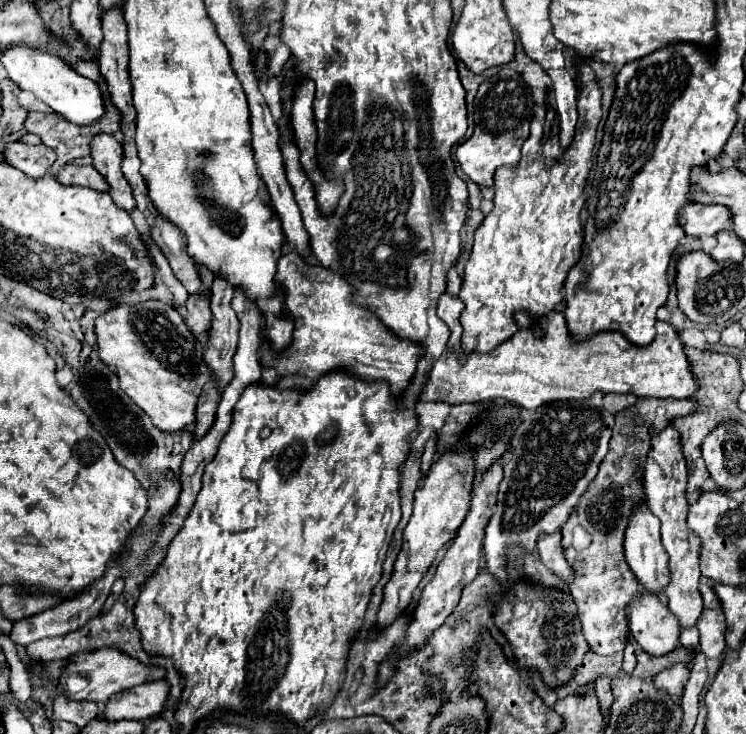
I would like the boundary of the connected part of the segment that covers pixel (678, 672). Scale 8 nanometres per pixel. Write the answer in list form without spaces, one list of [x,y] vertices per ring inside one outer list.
[[[687,664],[667,668],[665,672],[655,676],[655,686],[657,688],[665,688],[673,696],[673,700],[679,702],[681,696],[683,696],[683,686],[689,680],[689,674],[691,674],[691,670],[689,670]]]

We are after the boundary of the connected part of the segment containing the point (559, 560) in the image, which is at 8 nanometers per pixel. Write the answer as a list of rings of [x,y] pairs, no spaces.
[[[561,530],[553,534],[541,534],[537,540],[537,550],[545,566],[549,566],[557,576],[561,576],[565,582],[571,584],[573,580],[573,568],[569,568],[563,548],[561,548]]]

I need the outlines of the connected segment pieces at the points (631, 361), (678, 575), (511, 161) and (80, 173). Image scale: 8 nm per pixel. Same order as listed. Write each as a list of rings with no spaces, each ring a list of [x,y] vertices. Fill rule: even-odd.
[[[441,294],[437,316],[449,326],[451,350],[445,360],[433,362],[419,394],[423,402],[463,404],[505,398],[531,410],[557,400],[583,400],[595,392],[635,394],[639,398],[689,398],[697,390],[697,382],[689,372],[689,362],[683,352],[683,342],[667,322],[657,322],[655,340],[639,348],[629,344],[619,332],[601,332],[585,342],[573,342],[561,312],[549,312],[547,316],[517,312],[515,322],[519,330],[515,336],[487,354],[467,354],[465,358],[461,350],[461,312],[463,302],[457,296]],[[535,326],[539,326],[541,334],[535,334]]]
[[[669,422],[661,432],[651,434],[651,450],[645,462],[645,502],[647,508],[661,520],[661,538],[663,548],[669,554],[669,570],[671,570],[671,584],[665,588],[665,596],[669,600],[669,610],[679,618],[681,630],[693,626],[703,610],[703,598],[699,592],[699,554],[701,554],[701,540],[695,532],[687,528],[687,464],[681,450],[681,436]]]
[[[503,66],[491,78],[487,78],[475,96],[475,128],[473,136],[461,142],[455,156],[463,172],[481,188],[493,184],[493,174],[499,166],[517,166],[521,156],[521,146],[529,138],[529,124],[533,118],[533,96],[531,88],[523,82],[519,72]]]
[[[65,164],[59,174],[57,180],[65,186],[89,186],[93,190],[99,192],[107,192],[109,186],[105,184],[105,178],[93,168],[93,166],[75,166],[75,164]]]

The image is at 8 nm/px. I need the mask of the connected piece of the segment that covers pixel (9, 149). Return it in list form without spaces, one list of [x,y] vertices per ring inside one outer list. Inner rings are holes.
[[[7,142],[3,154],[11,166],[19,168],[31,178],[41,178],[55,162],[55,152],[51,148],[45,148],[45,144],[29,146],[23,142]]]

